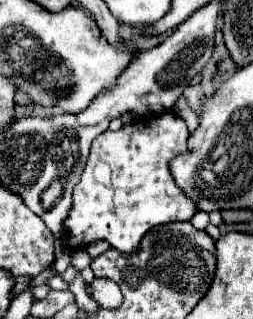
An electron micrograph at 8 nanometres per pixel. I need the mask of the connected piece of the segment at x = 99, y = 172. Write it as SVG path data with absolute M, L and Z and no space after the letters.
M173 110L153 116L149 122L147 118L137 118L117 132L107 130L105 134L99 134L99 138L93 140L81 180L73 190L73 210L65 222L67 246L83 248L95 240L107 240L115 250L133 252L149 228L175 220L191 220L191 216L197 212L197 204L175 184L169 170L169 162L187 152L187 138L189 132L185 120Z

